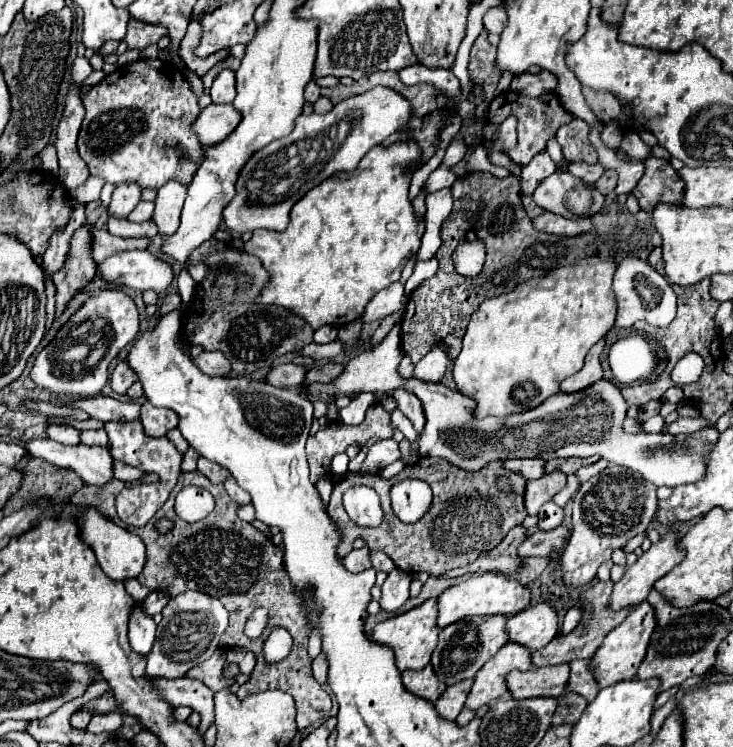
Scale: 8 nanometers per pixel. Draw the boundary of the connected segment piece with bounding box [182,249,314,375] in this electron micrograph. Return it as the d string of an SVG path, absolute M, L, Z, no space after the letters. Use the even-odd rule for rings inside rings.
M228 249L228 251L212 253L206 259L206 263L210 267L226 263L230 265L230 273L220 275L218 287L214 285L214 275L210 275L202 285L198 285L192 305L182 315L182 333L190 345L202 345L206 351L222 351L236 375L248 375L252 371L270 367L272 361L280 355L302 351L312 341L314 329L302 317L294 315L284 307L262 305L256 301L258 295L270 283L268 271L264 271L258 257L248 255L244 251ZM240 273L248 273L254 279L252 281L254 285L250 291L234 293L234 289L230 291L230 287L234 285L234 277Z

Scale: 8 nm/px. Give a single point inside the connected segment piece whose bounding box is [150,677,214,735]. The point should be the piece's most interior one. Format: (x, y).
(182, 691)

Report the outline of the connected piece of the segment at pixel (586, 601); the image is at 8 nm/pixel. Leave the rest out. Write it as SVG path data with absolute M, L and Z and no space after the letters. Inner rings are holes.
M608 579L608 581L596 581L586 591L582 591L582 595L578 599L578 603L582 605L582 619L576 625L576 629L570 635L566 635L566 637L558 635L546 647L534 651L532 653L532 663L536 667L546 667L546 665L556 665L556 663L570 663L574 659L590 659L590 655L594 655L598 651L598 647L602 645L602 641L608 635L608 631L614 629L616 625L620 625L626 619L626 615L634 609L634 607L624 607L622 611L610 611L608 603L610 603L612 587L614 587L614 581Z

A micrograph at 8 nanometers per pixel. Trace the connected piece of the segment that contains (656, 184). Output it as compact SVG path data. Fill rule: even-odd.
M648 157L644 167L646 171L632 191L640 207L646 211L652 211L658 203L680 205L684 183L678 177L676 169L672 169L666 159L656 159L656 157Z

